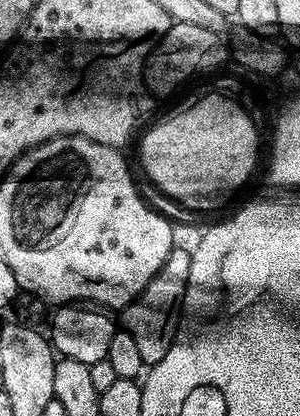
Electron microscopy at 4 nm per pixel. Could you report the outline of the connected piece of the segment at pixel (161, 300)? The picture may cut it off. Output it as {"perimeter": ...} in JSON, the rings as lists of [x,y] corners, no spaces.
{"perimeter":[[[182,245],[175,246],[164,261],[164,265],[152,277],[152,281],[148,281],[148,285],[139,293],[138,298],[133,299],[121,312],[121,326],[128,333],[132,333],[143,364],[158,363],[160,357],[164,357],[164,353],[168,353],[174,335],[178,332],[178,320],[182,310],[182,299],[186,295],[189,272],[190,251],[182,248]]]}

